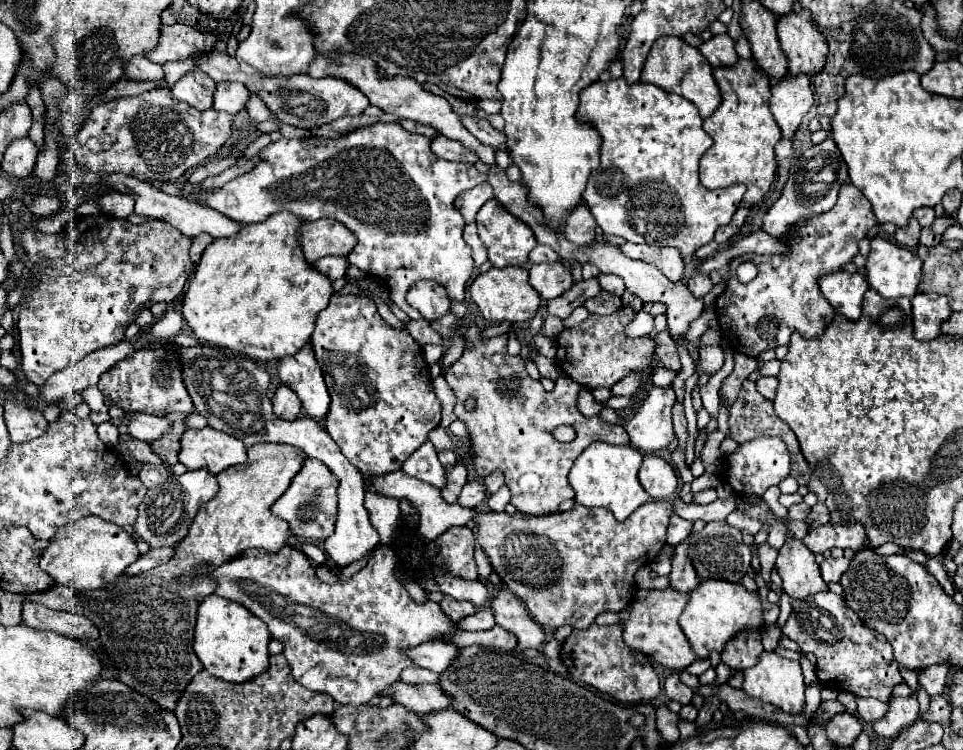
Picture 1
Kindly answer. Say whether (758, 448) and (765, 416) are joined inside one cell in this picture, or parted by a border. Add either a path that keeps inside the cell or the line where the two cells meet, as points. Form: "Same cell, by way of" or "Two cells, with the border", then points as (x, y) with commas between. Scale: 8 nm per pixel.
Two cells, with the border (740, 444), (752, 441), (760, 436), (779, 437), (779, 439), (785, 442), (786, 448), (790, 453), (789, 476)

